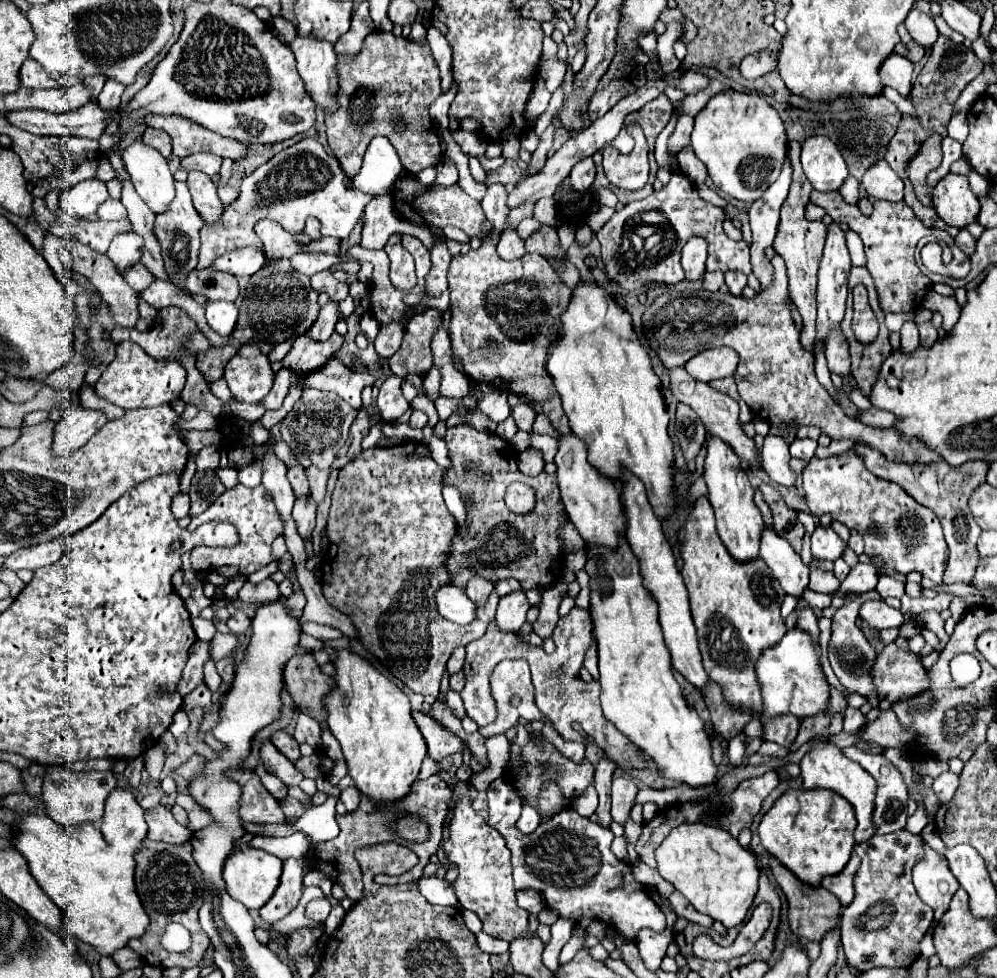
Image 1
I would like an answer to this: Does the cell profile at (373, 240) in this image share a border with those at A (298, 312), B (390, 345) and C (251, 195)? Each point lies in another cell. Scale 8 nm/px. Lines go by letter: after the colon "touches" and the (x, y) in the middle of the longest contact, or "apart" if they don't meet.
A: apart
B: apart
C: touches (366, 205)

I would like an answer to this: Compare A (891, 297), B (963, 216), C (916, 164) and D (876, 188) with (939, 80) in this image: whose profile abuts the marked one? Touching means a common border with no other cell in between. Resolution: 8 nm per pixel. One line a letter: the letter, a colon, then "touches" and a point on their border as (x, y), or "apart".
A: touches (914, 212)
B: touches (935, 211)
C: touches (906, 167)
D: touches (896, 174)

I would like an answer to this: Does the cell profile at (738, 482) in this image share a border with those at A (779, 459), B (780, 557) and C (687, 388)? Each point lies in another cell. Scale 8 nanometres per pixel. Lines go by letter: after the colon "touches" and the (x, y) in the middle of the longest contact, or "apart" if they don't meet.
A: apart
B: touches (760, 539)
C: touches (725, 442)

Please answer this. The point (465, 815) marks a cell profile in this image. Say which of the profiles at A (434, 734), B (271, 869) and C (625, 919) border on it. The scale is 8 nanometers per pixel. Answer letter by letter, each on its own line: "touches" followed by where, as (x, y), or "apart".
A: apart
B: apart
C: touches (508, 850)

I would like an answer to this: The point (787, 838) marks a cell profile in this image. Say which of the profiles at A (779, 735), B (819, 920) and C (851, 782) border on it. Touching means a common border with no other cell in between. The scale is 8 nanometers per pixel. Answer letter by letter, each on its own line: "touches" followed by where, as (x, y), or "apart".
A: apart
B: touches (793, 872)
C: touches (843, 799)

